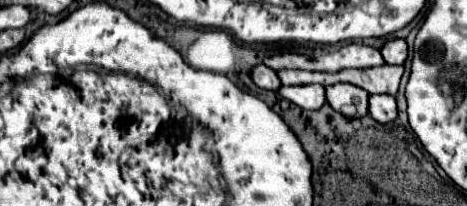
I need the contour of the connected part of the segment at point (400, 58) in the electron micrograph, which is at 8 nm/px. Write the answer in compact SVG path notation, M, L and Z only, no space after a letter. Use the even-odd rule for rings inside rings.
M390 40L384 44L380 52L386 64L404 64L408 56L408 46L406 46L406 40Z

